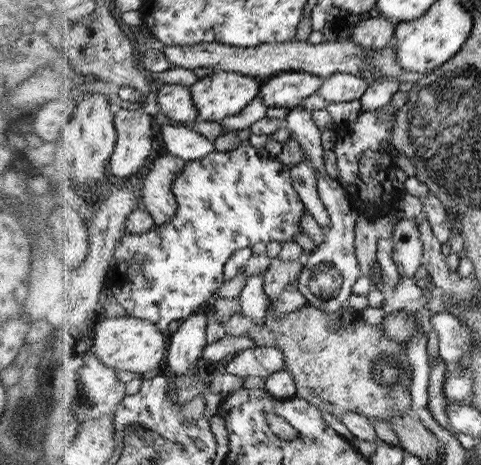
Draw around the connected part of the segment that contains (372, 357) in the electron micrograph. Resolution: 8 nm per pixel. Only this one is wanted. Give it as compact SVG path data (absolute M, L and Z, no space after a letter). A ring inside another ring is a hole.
M273 259L272 266L264 275L264 290L270 297L266 324L260 326L242 312L225 324L229 335L251 337L258 347L274 346L284 350L288 371L294 374L299 388L297 396L308 400L320 412L326 411L339 420L346 412L356 412L386 423L394 416L410 413L411 367L404 356L404 348L398 342L385 340L378 328L360 328L362 311L356 311L353 317L353 310L347 306L328 314L308 305L299 313L276 318L274 301L284 295L288 285L299 280L304 267L299 259Z

